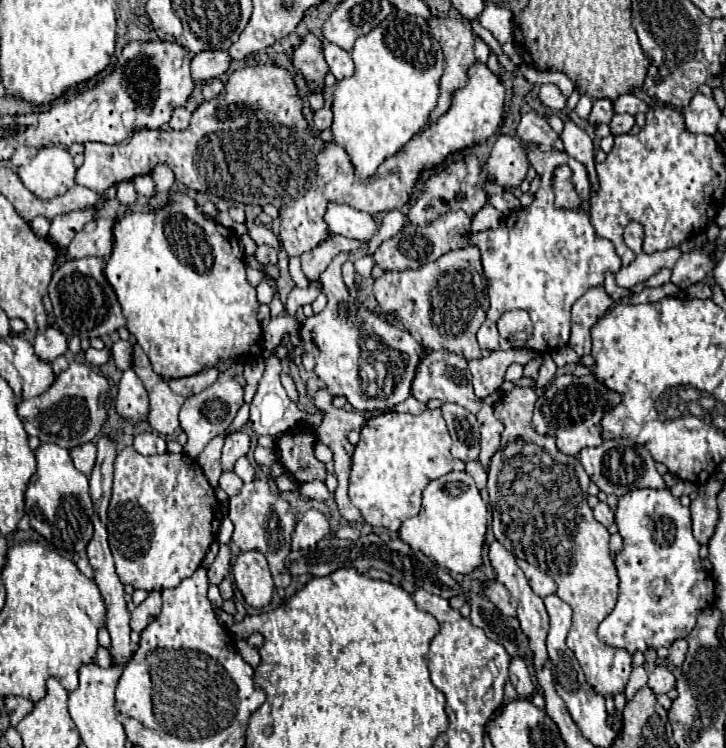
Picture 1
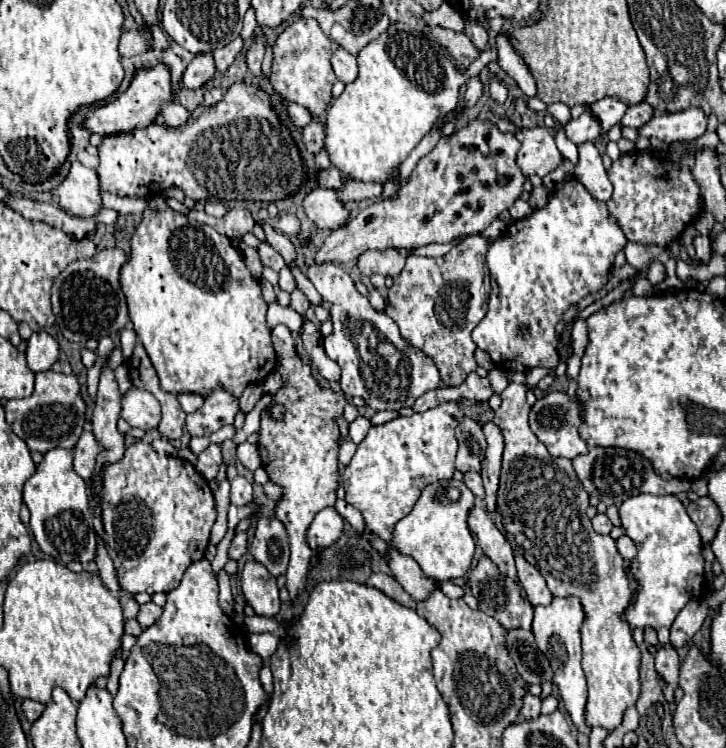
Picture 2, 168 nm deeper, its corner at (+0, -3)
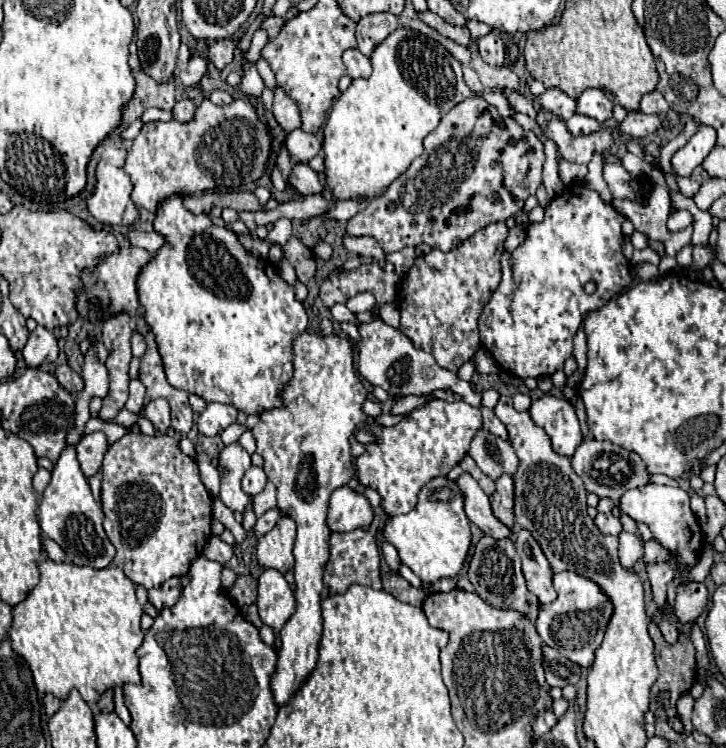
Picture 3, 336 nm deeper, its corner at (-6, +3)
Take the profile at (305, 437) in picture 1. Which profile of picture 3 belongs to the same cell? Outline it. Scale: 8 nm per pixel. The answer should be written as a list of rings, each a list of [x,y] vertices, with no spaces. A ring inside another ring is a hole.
[[[304,331],[294,339],[292,355],[294,355],[294,361],[292,361],[294,373],[292,373],[292,379],[280,391],[282,407],[264,411],[260,415],[260,421],[252,429],[252,435],[256,437],[256,445],[258,445],[256,453],[264,457],[264,471],[278,491],[276,509],[282,515],[292,517],[298,525],[298,537],[294,543],[296,611],[280,631],[282,649],[278,653],[278,663],[276,663],[276,671],[272,679],[272,695],[276,705],[282,705],[286,703],[286,699],[290,699],[290,695],[298,689],[298,683],[302,683],[302,679],[310,675],[318,659],[318,643],[322,635],[322,615],[320,615],[320,599],[324,591],[322,575],[328,561],[328,539],[330,539],[330,529],[326,527],[326,507],[328,507],[328,499],[332,491],[346,485],[354,475],[354,461],[350,455],[350,437],[366,419],[366,413],[362,411],[366,389],[352,367],[352,343],[348,339],[340,339],[334,335],[328,335],[328,337],[312,335]]]

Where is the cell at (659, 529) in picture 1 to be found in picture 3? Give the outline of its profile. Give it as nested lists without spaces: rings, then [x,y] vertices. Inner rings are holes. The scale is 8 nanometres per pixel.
[[[648,483],[646,487],[630,489],[620,499],[620,509],[638,523],[646,523],[652,531],[652,539],[670,551],[668,563],[674,567],[696,567],[702,547],[702,533],[696,515],[690,509],[690,495],[680,487],[666,487]]]

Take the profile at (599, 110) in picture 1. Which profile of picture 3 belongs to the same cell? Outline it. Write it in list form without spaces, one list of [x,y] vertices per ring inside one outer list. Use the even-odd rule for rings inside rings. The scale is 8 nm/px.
[[[576,113],[566,121],[566,127],[572,135],[590,135],[590,133],[596,133],[600,129],[600,123],[596,119],[590,119],[586,115]]]

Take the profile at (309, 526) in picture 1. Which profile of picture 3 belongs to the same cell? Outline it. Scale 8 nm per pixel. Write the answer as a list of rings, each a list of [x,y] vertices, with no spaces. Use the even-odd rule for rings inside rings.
[[[346,485],[332,493],[328,505],[328,529],[332,533],[354,531],[372,523],[372,507],[364,495],[356,495]]]

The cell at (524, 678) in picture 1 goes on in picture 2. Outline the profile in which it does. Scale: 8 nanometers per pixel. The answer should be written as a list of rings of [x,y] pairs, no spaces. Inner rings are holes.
[[[526,695],[524,697],[524,707],[522,707],[522,719],[526,719],[526,721],[532,721],[532,719],[536,719],[538,715],[540,715],[540,705],[542,705],[542,701],[540,701],[540,697],[534,697],[534,695]]]

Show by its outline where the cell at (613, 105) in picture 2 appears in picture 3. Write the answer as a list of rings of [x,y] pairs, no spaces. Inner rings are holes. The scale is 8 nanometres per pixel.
[[[586,89],[578,97],[578,113],[598,119],[600,123],[604,123],[612,117],[612,109],[614,109],[614,103],[600,89]]]

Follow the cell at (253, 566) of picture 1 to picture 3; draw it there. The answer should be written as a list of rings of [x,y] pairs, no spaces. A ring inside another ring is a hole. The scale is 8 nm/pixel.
[[[264,569],[258,577],[258,613],[260,619],[276,631],[275,650],[281,648],[280,630],[282,625],[290,619],[296,607],[294,593],[286,583],[284,575],[276,569]]]

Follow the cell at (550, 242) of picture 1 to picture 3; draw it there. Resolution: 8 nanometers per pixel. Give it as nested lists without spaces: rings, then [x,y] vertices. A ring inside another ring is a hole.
[[[570,185],[562,195],[550,201],[544,209],[544,221],[530,223],[526,227],[524,243],[514,251],[504,251],[510,259],[512,279],[514,279],[514,301],[510,307],[486,305],[480,323],[480,341],[484,349],[496,359],[500,369],[522,379],[552,375],[564,367],[564,361],[572,355],[572,337],[578,331],[584,315],[610,301],[612,295],[620,293],[632,283],[630,265],[622,255],[622,223],[626,217],[606,203],[598,191],[584,185]],[[588,281],[596,283],[594,295],[586,295],[584,285]]]

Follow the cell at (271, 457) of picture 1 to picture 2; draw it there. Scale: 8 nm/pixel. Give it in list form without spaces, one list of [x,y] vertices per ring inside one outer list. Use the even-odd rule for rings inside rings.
[[[244,441],[244,443],[238,445],[236,455],[238,455],[240,463],[242,463],[246,469],[250,469],[250,471],[254,471],[254,469],[260,467],[260,457],[258,457],[258,449],[256,449],[256,445]]]

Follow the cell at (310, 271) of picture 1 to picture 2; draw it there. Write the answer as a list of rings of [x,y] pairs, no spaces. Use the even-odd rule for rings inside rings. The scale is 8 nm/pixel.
[[[470,119],[462,129],[452,135],[440,137],[438,145],[418,161],[406,185],[400,187],[396,199],[380,199],[366,209],[362,209],[348,225],[332,231],[326,237],[322,249],[316,253],[316,263],[348,263],[354,261],[360,253],[368,249],[416,249],[432,243],[452,243],[458,237],[482,233],[504,209],[510,209],[514,201],[524,191],[524,173],[516,165],[516,153],[520,149],[520,141],[516,141],[514,133],[502,133],[492,121],[486,119]]]

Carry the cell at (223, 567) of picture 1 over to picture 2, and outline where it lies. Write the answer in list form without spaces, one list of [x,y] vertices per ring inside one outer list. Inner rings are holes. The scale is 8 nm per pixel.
[[[242,531],[242,533],[238,533],[238,535],[234,537],[228,553],[230,553],[230,559],[240,559],[246,551],[248,551],[248,533]]]

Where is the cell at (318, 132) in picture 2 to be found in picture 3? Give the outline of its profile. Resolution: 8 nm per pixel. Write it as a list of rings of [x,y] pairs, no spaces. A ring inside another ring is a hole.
[[[294,129],[292,133],[288,133],[286,147],[294,157],[294,161],[298,163],[308,163],[312,157],[316,157],[322,151],[320,139],[314,133],[306,133],[302,129]]]

